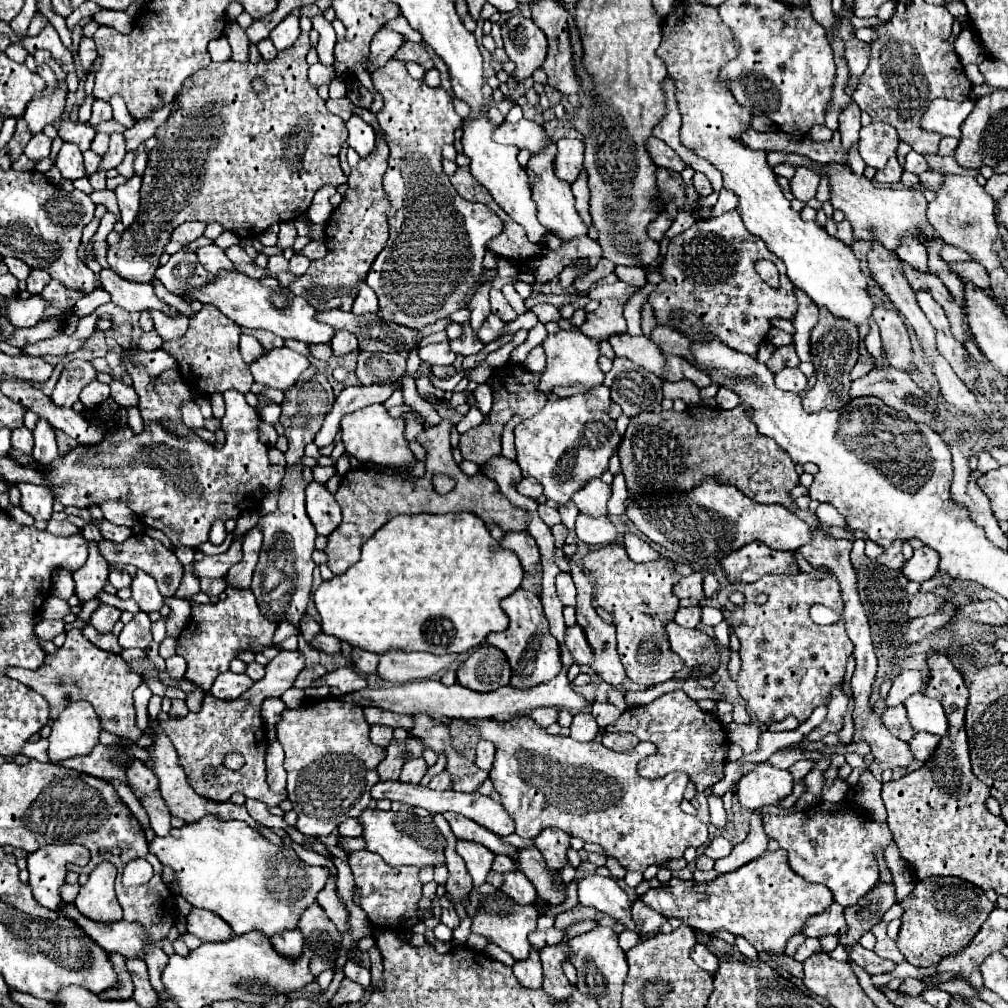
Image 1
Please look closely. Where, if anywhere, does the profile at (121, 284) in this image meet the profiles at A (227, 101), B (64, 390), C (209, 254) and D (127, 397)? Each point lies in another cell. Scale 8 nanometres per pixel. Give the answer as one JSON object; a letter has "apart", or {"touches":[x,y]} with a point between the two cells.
{"A":{"touches":[126,278]},"B":"apart","C":"apart","D":"apart"}

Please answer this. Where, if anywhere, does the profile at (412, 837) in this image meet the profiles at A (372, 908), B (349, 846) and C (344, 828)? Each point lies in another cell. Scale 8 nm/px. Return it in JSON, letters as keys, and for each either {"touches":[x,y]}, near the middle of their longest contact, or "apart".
{"A":{"touches":[390,864]},"B":{"touches":[365,842]},"C":{"touches":[362,826]}}

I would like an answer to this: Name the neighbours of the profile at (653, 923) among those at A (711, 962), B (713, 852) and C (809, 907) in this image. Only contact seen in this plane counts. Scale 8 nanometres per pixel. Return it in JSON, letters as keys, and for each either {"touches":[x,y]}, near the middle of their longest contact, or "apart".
{"A":"apart","B":"apart","C":{"touches":[652,908]}}

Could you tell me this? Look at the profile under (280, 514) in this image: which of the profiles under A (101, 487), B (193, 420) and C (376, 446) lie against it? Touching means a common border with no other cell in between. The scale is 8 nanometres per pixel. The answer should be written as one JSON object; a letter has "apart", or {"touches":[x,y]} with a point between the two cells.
{"A":{"touches":[281,479]},"B":"apart","C":"apart"}

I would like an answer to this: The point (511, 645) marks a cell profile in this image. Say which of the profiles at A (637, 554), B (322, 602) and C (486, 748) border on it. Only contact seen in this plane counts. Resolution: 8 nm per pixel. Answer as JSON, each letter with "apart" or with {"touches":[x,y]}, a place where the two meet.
{"A":"apart","B":{"touches":[503,612]},"C":"apart"}

